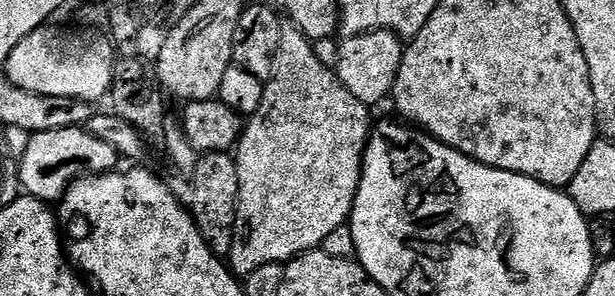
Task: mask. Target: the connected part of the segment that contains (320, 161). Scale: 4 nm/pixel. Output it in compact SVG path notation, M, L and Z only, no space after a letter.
M289 24L282 29L279 52L276 63L273 65L273 75L265 82L265 92L261 106L248 119L243 133L235 147L235 159L238 170L238 198L235 223L235 245L227 257L232 273L237 276L248 276L263 268L267 264L288 264L300 254L309 250L316 250L326 245L325 241L340 228L350 221L353 213L353 201L361 183L361 168L365 160L365 147L369 145L371 126L369 130L369 110L366 103L360 102L342 82L337 79L336 73L330 67L320 62L314 50L314 43L306 38L303 31Z

